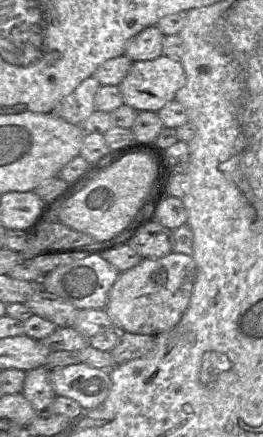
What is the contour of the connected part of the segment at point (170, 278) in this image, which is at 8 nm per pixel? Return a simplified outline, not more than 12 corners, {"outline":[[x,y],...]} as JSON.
{"outline":[[191,255],[119,273],[106,311],[119,332],[155,336],[186,311]]}

